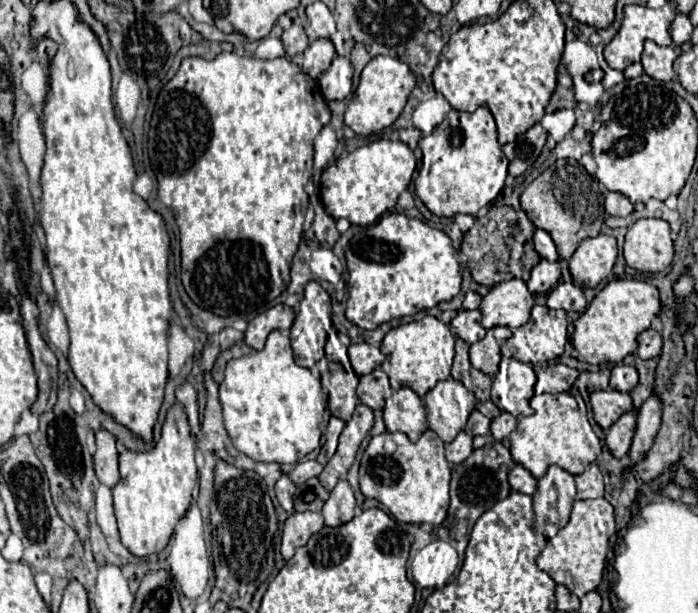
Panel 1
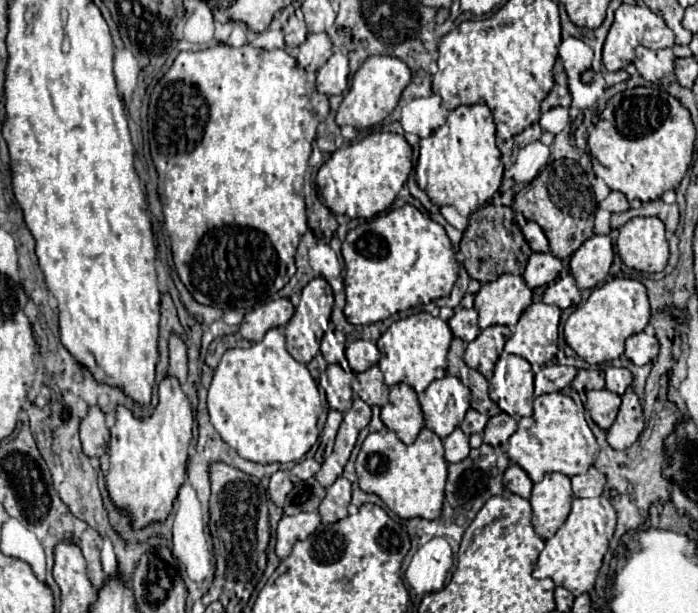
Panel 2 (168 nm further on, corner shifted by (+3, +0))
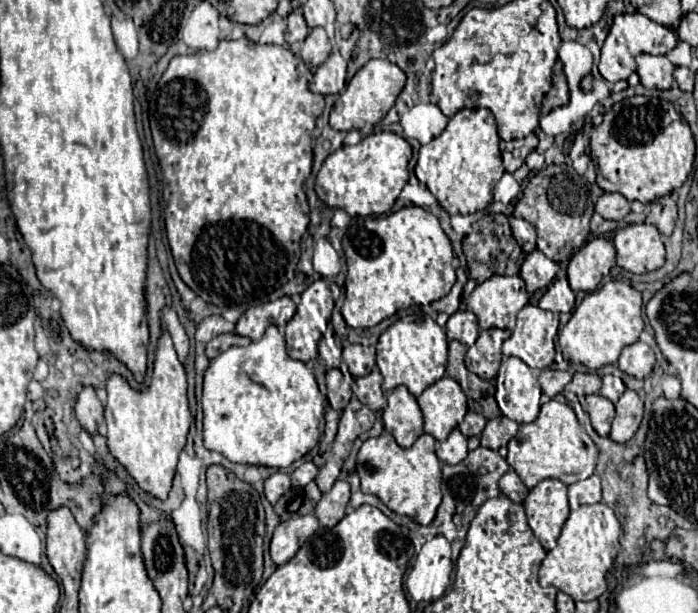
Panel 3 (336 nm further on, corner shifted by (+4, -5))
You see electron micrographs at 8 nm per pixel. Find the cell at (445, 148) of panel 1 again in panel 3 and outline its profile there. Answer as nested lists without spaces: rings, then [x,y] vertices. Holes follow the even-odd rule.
[[[461,109],[451,119],[445,131],[431,143],[423,145],[415,165],[415,175],[435,195],[439,205],[449,215],[467,215],[483,211],[493,199],[493,187],[505,173],[497,123],[489,109]]]

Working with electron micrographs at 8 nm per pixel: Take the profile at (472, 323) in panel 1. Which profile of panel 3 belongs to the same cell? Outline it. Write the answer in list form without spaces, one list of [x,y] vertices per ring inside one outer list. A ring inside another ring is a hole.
[[[457,311],[449,317],[445,325],[445,333],[449,339],[457,339],[465,345],[473,345],[479,335],[477,317],[471,311]]]

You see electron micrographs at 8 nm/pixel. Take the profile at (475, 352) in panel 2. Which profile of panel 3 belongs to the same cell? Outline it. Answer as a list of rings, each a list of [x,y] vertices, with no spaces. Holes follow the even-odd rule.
[[[489,329],[481,331],[477,341],[467,349],[465,365],[481,379],[493,379],[501,364],[502,344],[511,336],[511,331]]]

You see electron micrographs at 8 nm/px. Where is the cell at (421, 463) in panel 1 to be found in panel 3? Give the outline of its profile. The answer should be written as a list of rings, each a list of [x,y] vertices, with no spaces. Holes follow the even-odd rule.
[[[389,433],[367,439],[357,453],[357,473],[361,477],[361,491],[377,495],[391,511],[413,517],[421,525],[429,525],[433,521],[441,503],[441,461],[435,455],[435,439],[431,435],[421,435],[411,449],[401,449]]]

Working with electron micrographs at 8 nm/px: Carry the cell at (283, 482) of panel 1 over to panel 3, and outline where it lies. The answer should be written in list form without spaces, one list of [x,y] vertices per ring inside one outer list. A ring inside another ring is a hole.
[[[285,471],[273,473],[271,477],[265,479],[265,497],[267,497],[267,501],[269,501],[271,505],[275,505],[277,499],[279,499],[283,493],[289,491],[289,487],[291,487],[291,483],[289,483],[289,475],[287,475]]]

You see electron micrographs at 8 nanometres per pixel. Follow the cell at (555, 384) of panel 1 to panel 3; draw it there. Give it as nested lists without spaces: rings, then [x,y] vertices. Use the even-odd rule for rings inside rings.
[[[543,369],[539,373],[539,385],[547,397],[555,397],[565,389],[565,385],[571,381],[571,373],[557,371],[557,369]]]

